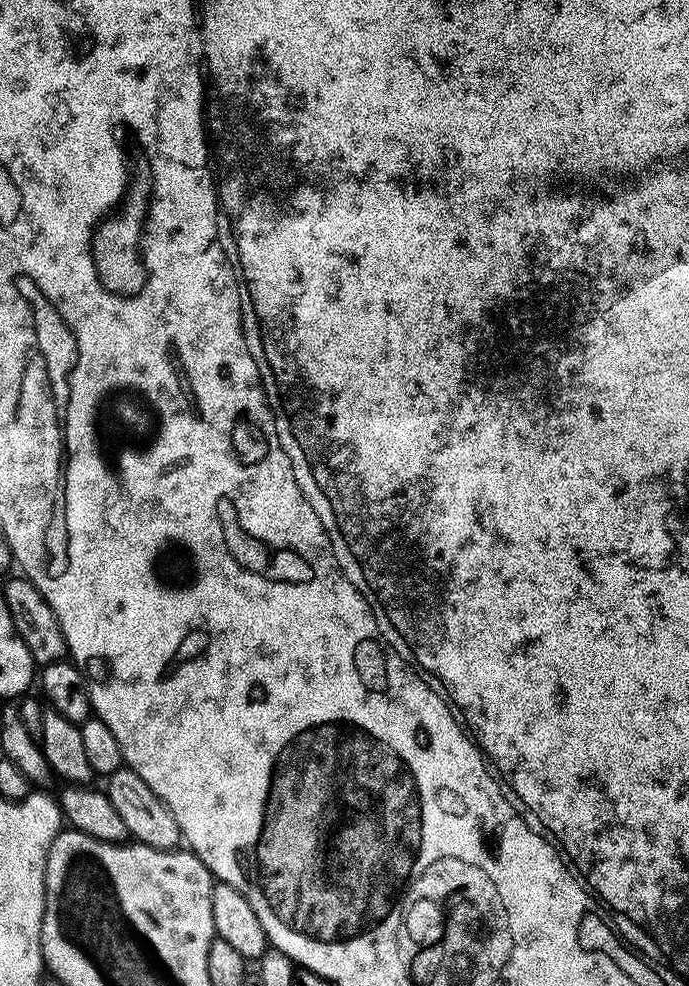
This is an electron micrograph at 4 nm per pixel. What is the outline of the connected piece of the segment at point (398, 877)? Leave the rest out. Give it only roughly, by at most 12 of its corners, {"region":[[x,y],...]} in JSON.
{"region":[[348,716],[276,748],[252,884],[356,944],[424,856],[416,768]]}

